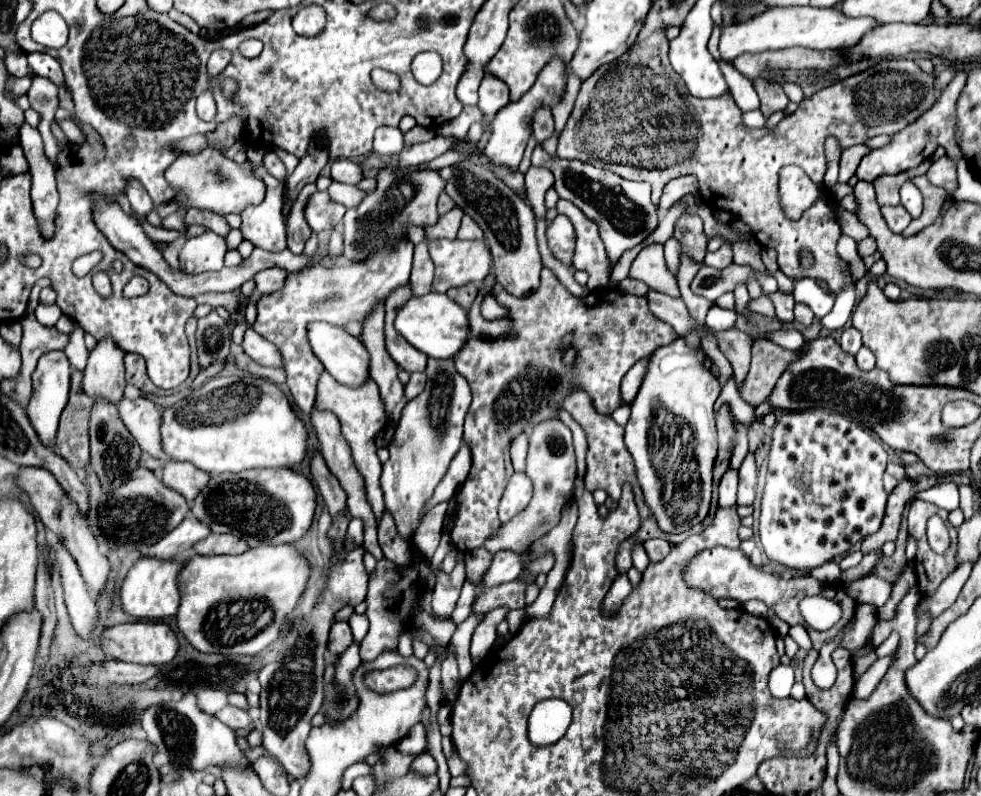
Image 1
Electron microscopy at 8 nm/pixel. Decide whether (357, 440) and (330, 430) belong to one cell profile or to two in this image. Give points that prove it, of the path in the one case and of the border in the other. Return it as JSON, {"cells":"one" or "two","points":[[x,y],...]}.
{"cells":"two","points":[[314,406],[317,409],[328,409],[330,412],[336,413],[341,424],[342,436],[351,448],[356,468],[364,479],[366,494]]}

